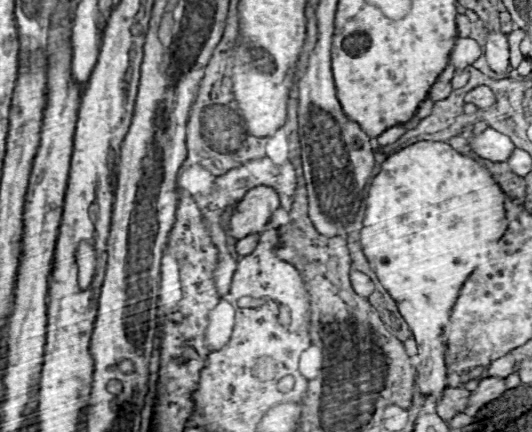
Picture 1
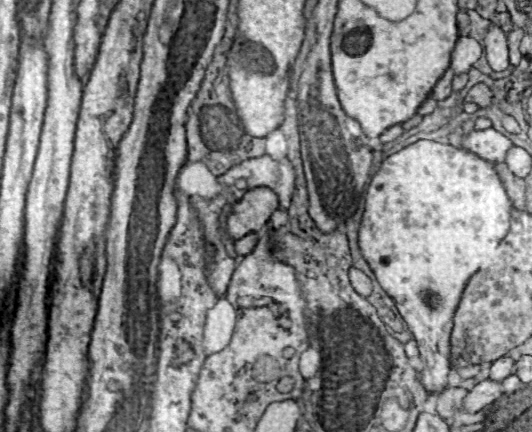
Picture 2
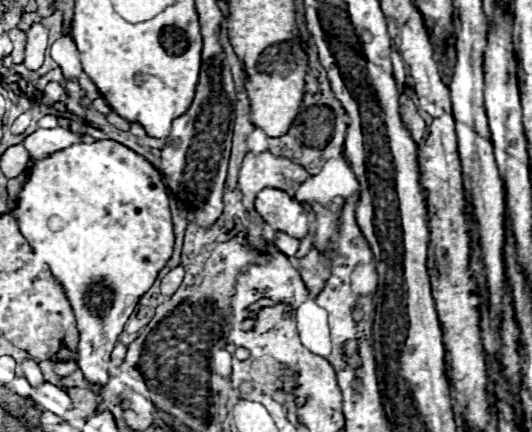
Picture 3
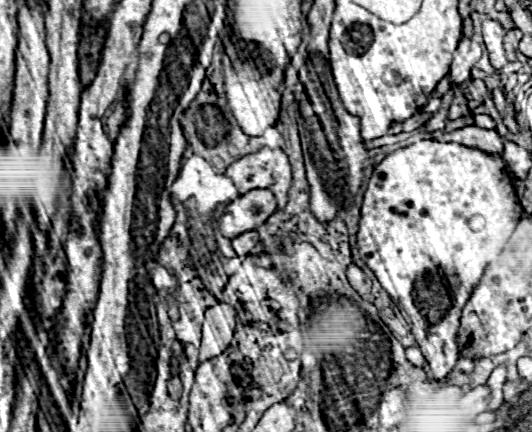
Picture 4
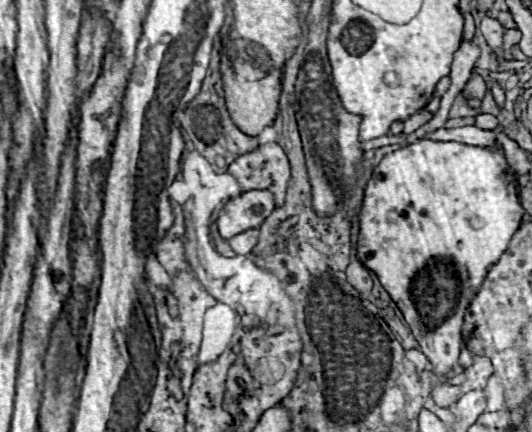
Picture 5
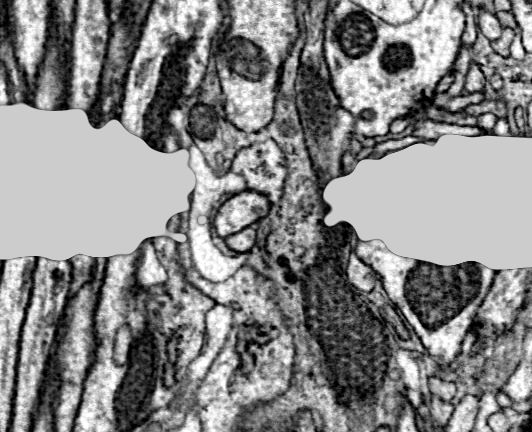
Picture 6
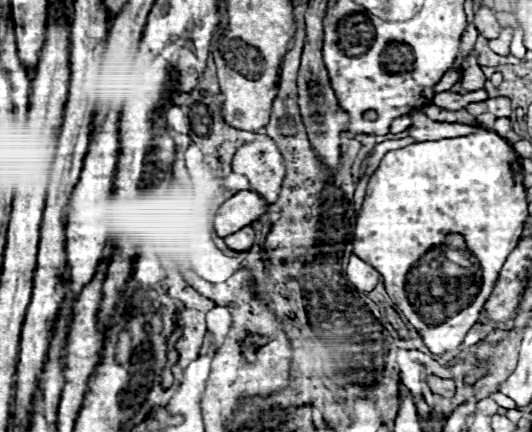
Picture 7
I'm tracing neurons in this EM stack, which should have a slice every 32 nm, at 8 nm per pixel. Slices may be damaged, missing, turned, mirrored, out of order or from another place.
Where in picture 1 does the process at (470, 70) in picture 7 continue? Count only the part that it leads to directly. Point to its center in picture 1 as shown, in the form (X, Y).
(482, 96)

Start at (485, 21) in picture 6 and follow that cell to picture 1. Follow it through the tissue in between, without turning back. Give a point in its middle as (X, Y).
(497, 52)

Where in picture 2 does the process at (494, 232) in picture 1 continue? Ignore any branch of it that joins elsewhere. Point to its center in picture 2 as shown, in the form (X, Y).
(433, 214)

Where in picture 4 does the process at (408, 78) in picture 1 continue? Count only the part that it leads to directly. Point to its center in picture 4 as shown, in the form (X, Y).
(384, 72)

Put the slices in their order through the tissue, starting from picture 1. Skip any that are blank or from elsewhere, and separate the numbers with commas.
1, 2, 3, 4, 5, 6, 7

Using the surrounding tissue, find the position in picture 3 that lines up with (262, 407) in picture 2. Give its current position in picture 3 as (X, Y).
(269, 407)

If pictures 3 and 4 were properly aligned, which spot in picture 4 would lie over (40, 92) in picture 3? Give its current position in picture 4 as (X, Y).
(491, 92)

